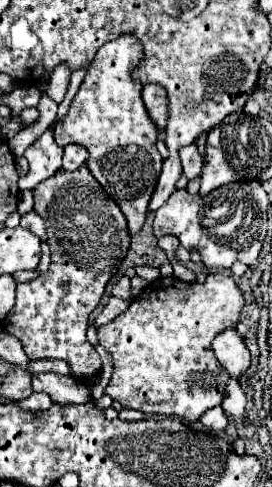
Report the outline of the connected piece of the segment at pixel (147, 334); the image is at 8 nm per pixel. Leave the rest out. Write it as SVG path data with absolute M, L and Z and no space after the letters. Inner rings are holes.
M212 273L200 285L184 283L176 277L162 277L148 283L144 293L138 295L122 315L98 329L98 343L114 359L114 375L106 387L106 393L124 407L138 409L146 415L166 415L180 417L184 421L198 421L206 409L222 403L230 375L224 371L224 367L220 367L212 351L212 341L220 331L236 329L242 307L242 291L226 273Z

